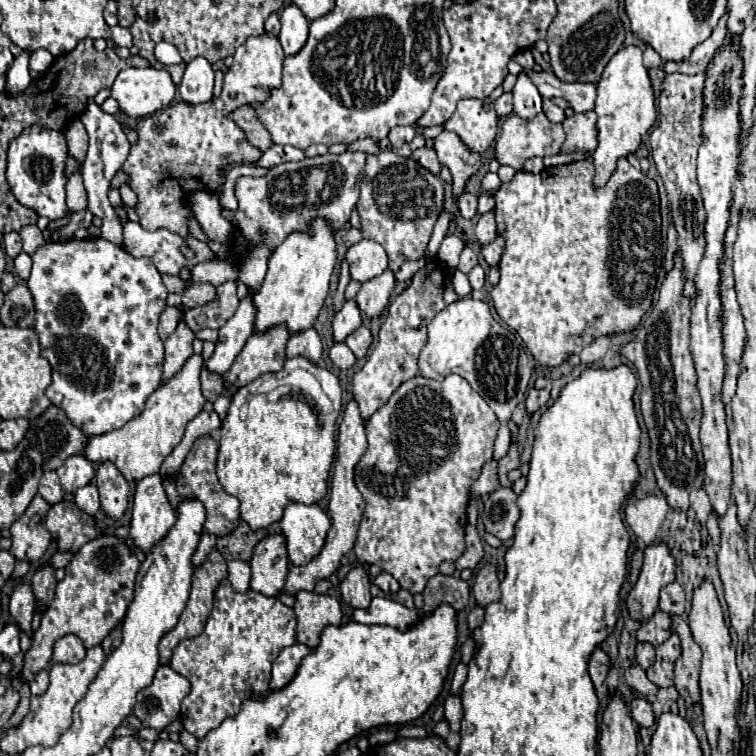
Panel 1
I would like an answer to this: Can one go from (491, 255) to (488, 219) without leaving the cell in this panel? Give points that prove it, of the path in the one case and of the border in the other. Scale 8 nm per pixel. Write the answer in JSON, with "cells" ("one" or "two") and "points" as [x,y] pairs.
{"cells":"two","points":[[482,247],[493,242],[493,240],[495,240],[495,238],[498,235]]}

